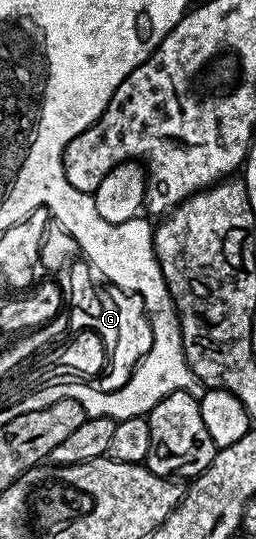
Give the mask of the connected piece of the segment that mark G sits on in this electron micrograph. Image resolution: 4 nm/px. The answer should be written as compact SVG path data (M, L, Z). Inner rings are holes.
M90 256L85 257L85 265L69 265L69 291L73 303L81 307L81 331L77 331L77 339L89 333L95 335L101 345L101 381L93 391L99 395L118 395L117 385L121 391L121 383L127 377L129 365L133 363L134 378L142 370L143 364L147 363L145 359L137 357L147 347L155 347L155 341L151 341L155 335L154 322L148 311L147 299L143 298L142 291L115 283ZM137 331L145 333L141 337L141 347L137 347L139 335L133 335Z

